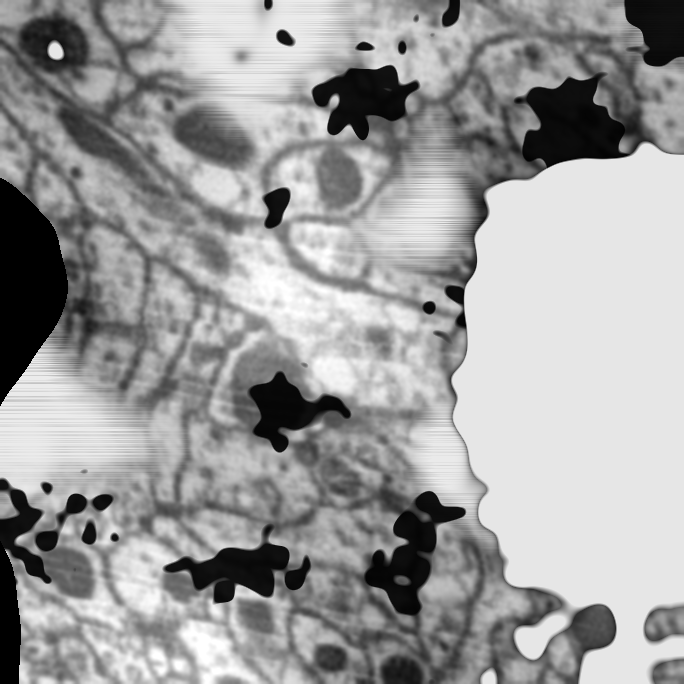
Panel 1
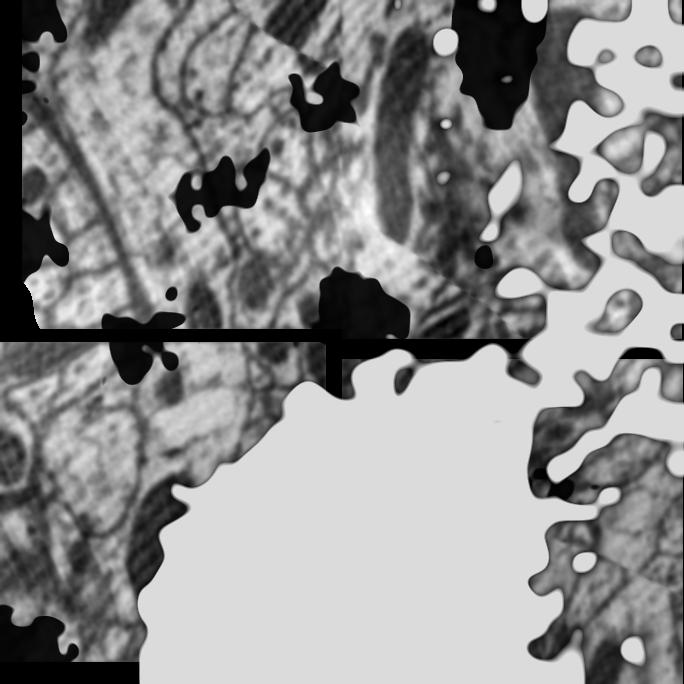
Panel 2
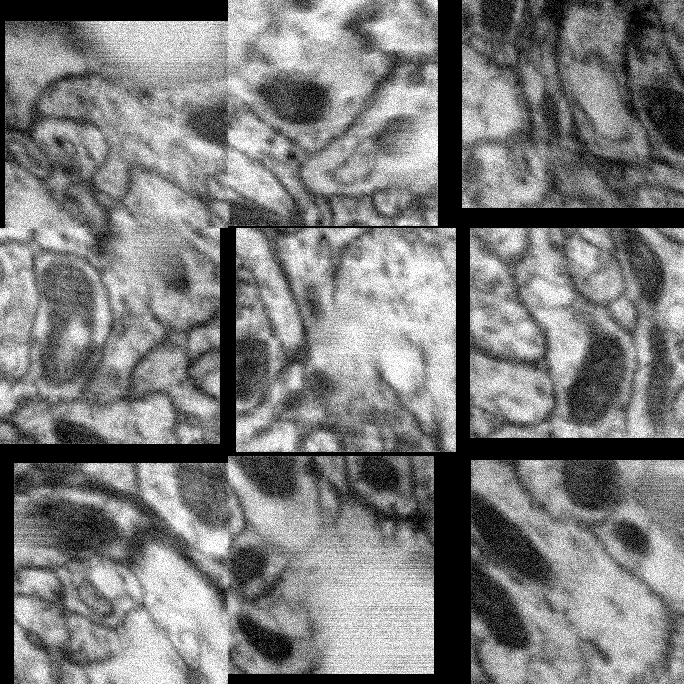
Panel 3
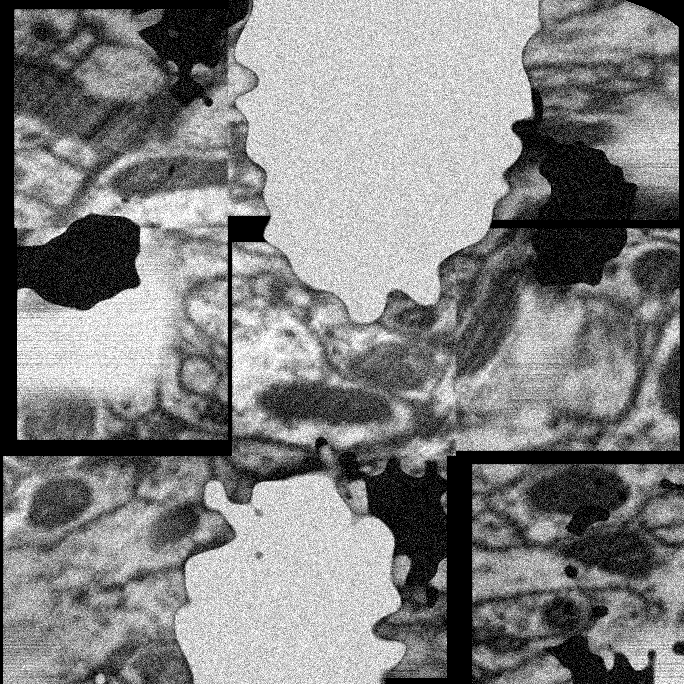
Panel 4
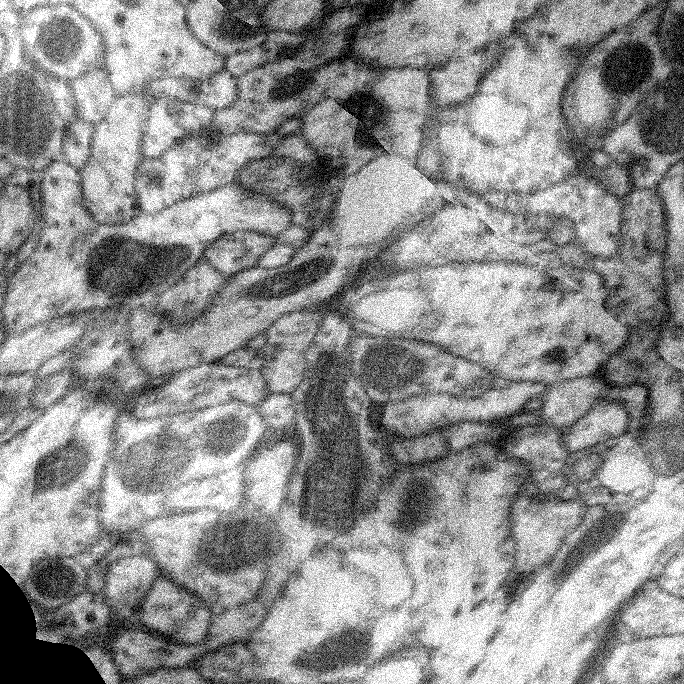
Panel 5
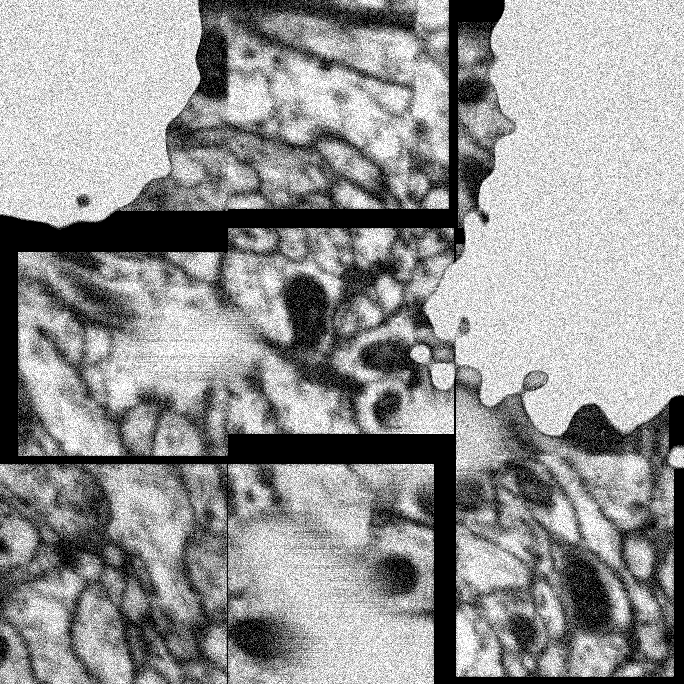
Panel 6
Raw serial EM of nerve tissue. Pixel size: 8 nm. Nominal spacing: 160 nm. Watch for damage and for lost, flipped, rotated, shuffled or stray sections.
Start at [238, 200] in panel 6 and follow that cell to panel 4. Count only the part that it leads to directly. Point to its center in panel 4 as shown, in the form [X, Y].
[200, 376]

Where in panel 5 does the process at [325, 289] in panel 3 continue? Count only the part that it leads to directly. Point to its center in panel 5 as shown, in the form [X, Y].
[540, 525]

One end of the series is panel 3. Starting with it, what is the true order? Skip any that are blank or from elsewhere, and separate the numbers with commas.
3, 5, 4, 2, 6, 1

